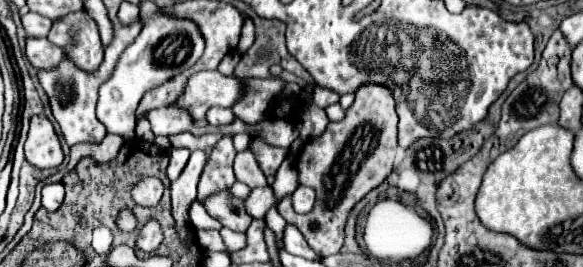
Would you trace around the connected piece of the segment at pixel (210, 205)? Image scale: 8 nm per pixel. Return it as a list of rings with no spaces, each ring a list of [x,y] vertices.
[[[230,188],[210,194],[204,200],[204,208],[222,226],[226,226],[230,230],[236,230],[236,232],[246,232],[246,228],[252,222],[252,216],[244,208],[244,200],[242,198],[234,198]]]

